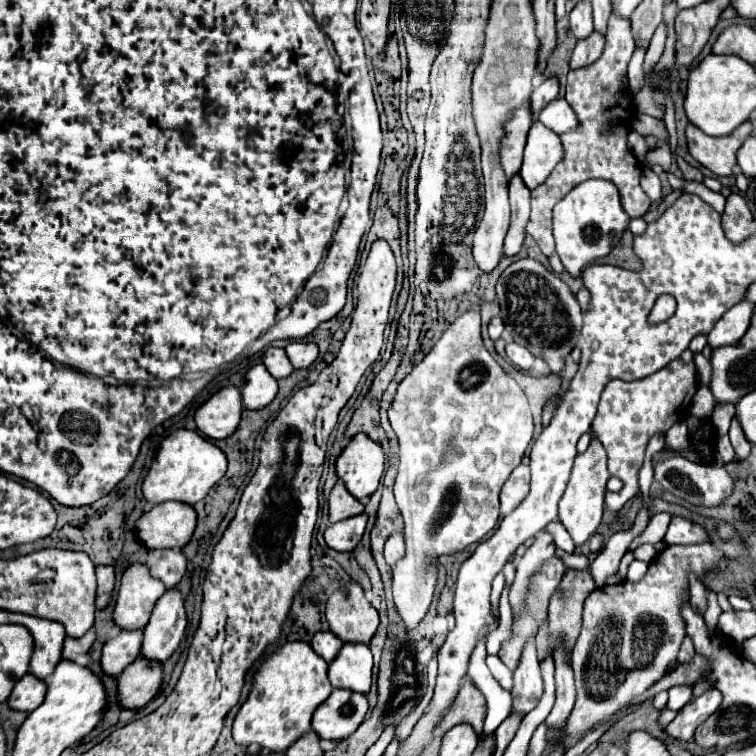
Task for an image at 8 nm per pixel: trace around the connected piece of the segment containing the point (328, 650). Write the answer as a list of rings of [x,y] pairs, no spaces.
[[[319,631],[311,639],[311,647],[317,655],[321,655],[329,663],[339,653],[339,649],[343,647],[343,641],[337,639],[337,635],[333,635],[331,631]]]

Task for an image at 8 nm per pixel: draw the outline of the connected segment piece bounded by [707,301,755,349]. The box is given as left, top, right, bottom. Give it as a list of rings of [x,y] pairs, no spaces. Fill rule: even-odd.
[[[741,301],[733,305],[713,327],[713,331],[707,335],[707,345],[711,349],[717,349],[721,345],[733,345],[737,343],[745,331],[749,329],[751,317],[755,311],[755,303]]]

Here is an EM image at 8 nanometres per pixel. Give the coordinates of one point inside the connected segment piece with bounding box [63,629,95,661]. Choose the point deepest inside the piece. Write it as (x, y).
(72, 647)

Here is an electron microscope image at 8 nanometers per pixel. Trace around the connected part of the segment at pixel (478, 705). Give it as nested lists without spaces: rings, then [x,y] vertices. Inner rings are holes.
[[[467,681],[461,689],[459,689],[459,695],[457,699],[453,701],[453,707],[451,711],[441,719],[441,723],[437,725],[439,729],[443,731],[449,731],[451,727],[455,725],[461,725],[461,723],[467,723],[475,729],[477,737],[479,733],[483,731],[483,719],[485,719],[485,713],[487,713],[487,703],[485,703],[485,697],[477,691],[477,687]]]

